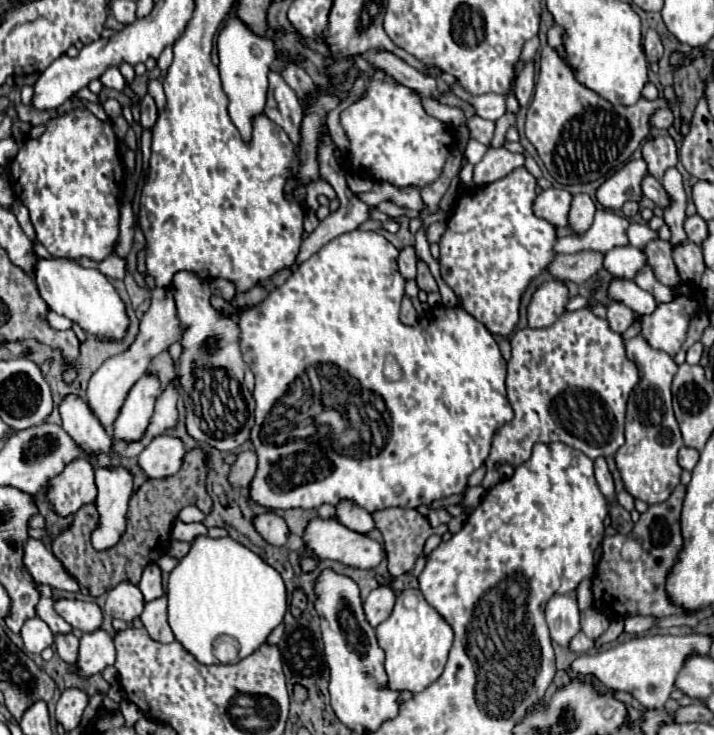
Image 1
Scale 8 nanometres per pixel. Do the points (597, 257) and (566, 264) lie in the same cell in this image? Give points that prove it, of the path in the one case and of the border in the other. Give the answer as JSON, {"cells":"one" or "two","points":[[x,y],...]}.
{"cells":"one","points":[[572,259]]}

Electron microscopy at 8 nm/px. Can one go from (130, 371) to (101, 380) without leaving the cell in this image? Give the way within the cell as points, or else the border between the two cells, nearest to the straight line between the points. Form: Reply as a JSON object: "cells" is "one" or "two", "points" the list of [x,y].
{"cells":"one","points":[[116,372]]}

